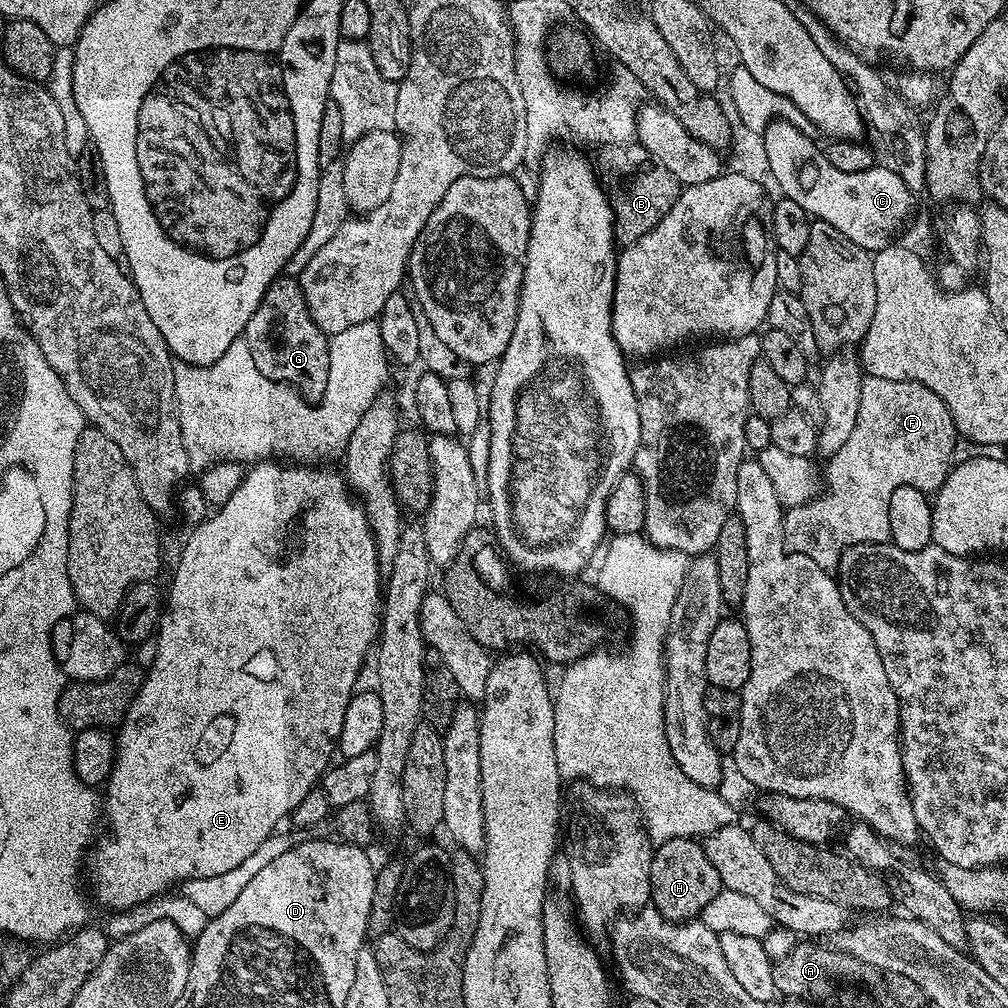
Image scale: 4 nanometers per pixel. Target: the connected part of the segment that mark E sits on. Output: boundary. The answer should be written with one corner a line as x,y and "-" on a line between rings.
257,462
245,471
242,486
238,486
238,490
234,490
234,494
230,494
230,499
219,505
201,524
197,524
191,529
192,533
189,534
188,541
185,542
184,549
180,552
180,561
176,564
176,573
172,576
172,589
169,592
167,589
166,592
166,607
163,609
158,631
154,636
156,653
152,656
152,665
147,665
140,692
134,698
132,705
126,710
124,720
118,725
118,731
114,736
116,741
116,761
112,767
112,773
108,775
106,781
108,796
106,792
102,800
102,816
106,824
108,820
108,833
104,837
101,835
95,841
94,847
90,852
90,859
86,864
86,880
90,885
91,895
94,900
94,895
96,895
96,900
102,907
110,908
109,910
121,910
138,906
148,899
165,895
169,890
175,889
172,888
175,884
176,887
183,885
185,880
218,878
222,874
234,870
234,866
239,866
240,863
246,862
246,858
250,858
250,854
254,854
254,850
258,850
258,846
262,846
262,842
266,842
266,838
279,829
276,827
283,820
286,820
286,817
300,805
302,798
306,798
306,794
310,794
312,788
317,787
322,774
326,773
333,763
332,752
334,756
334,749
337,747
342,734
342,718
346,718
346,706
350,706
350,698
358,688
356,679
360,676
360,667
363,666
364,659
367,656
369,659
370,653
378,640
378,629
382,623
382,576
380,580
382,565
378,558
376,539
372,533
372,528
368,525
368,516
364,513
364,508
350,491
348,482
343,475
337,469
335,472
334,469
328,467
332,466
297,466
292,462

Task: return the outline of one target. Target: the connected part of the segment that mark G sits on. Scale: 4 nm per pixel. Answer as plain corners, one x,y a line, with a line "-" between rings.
281,274
272,281
266,294
262,294
262,302
258,302
258,310
254,310
250,322
244,327
242,339
250,346
254,366
258,366
258,370
266,374
266,378
295,388
303,400
318,402
322,398
326,390
326,378
330,374
329,337
324,335
322,329
314,322
314,318
310,318
310,310
306,306
299,279

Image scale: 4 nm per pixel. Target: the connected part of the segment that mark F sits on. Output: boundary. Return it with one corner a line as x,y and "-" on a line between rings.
867,375
863,382
861,401
858,406
858,417
857,421
854,422
853,431
846,438
845,445
838,450
836,455
829,457
827,461
826,482
829,486
828,490
824,494
822,492
820,495
813,497
810,503
804,503
800,507
792,507
785,511
783,526
785,547
789,551
805,554
807,557
814,559
818,566
822,566
828,571
833,571
839,567
840,556
848,547
856,544
887,543
891,539
889,534
889,510
890,497
894,494
894,490
902,485
910,485
914,489
922,490
926,494
935,493
944,484
946,477
951,472
955,461
954,452
957,441
956,423
950,414
949,408
942,402
942,398
934,394
929,387
922,386
921,383
914,382
913,380
878,378
877,376

